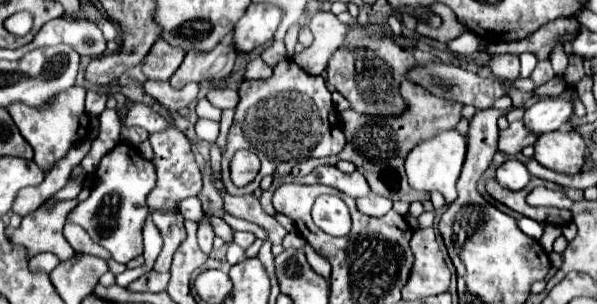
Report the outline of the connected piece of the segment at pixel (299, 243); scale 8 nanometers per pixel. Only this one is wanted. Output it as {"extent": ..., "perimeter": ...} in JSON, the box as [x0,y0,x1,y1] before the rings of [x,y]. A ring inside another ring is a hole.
{"extent":[282,232,306,249],"perimeter":[[[297,232],[288,233],[282,242],[284,249],[288,248],[299,249],[303,247],[305,244],[306,244],[305,239],[303,239],[303,237],[301,237],[301,235],[299,235],[299,233]]]}

